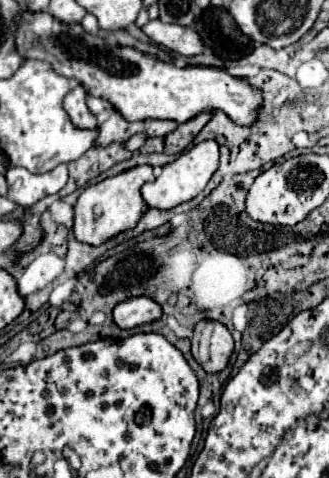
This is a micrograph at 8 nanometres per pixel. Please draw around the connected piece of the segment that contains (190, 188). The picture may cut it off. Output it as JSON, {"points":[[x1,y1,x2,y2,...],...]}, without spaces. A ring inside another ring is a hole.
{"points":[[215,141,197,143,189,151,181,153,173,163,165,165,161,169,161,175,153,183,147,183,141,189,143,201,147,203,147,207,159,209,159,211,167,211,185,201,191,201,193,197,197,197,197,193,201,193,205,189,205,185,209,183,209,179,217,171,217,167,219,167,219,145]]}

